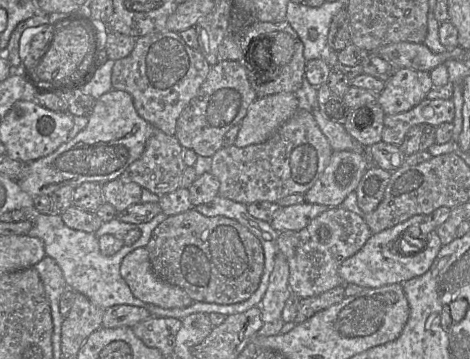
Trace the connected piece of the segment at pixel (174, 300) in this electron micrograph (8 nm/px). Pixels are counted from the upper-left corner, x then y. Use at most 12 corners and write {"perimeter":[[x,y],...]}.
{"perimeter":[[145,247],[123,258],[120,273],[135,297],[169,309],[195,302],[156,275]]}

